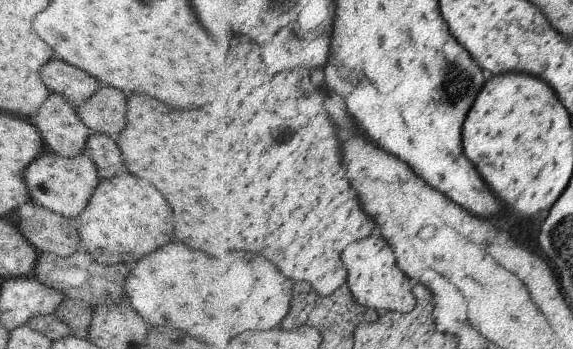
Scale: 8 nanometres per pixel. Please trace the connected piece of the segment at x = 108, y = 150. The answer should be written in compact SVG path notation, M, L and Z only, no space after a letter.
M93 133L81 154L94 161L101 179L118 175L120 168L124 166L124 156L115 137L106 133Z

